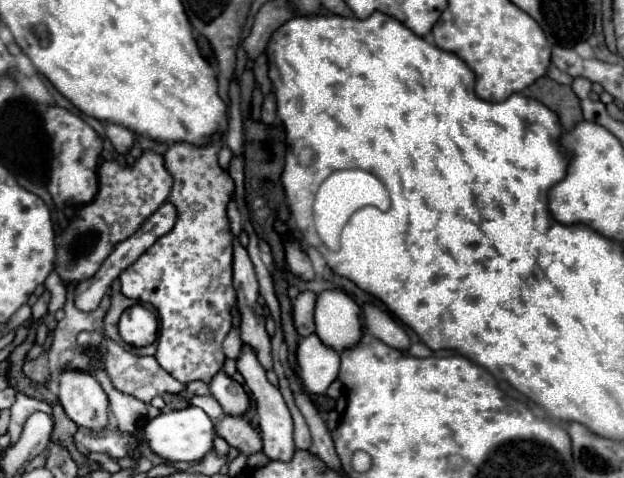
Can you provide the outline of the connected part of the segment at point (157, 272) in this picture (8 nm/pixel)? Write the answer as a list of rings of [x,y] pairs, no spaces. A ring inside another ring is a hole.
[[[213,133],[207,145],[191,145],[191,143],[171,143],[165,153],[165,165],[175,179],[169,201],[177,207],[177,223],[175,227],[159,237],[133,265],[129,265],[121,275],[121,293],[129,299],[151,303],[161,319],[161,335],[157,339],[155,359],[159,365],[171,373],[181,383],[203,381],[209,383],[215,373],[221,371],[225,363],[223,355],[223,339],[231,329],[231,303],[235,303],[233,289],[233,247],[231,247],[231,231],[227,223],[225,207],[233,193],[233,179],[227,171],[223,171],[217,163],[217,153],[223,147],[223,133]]]

